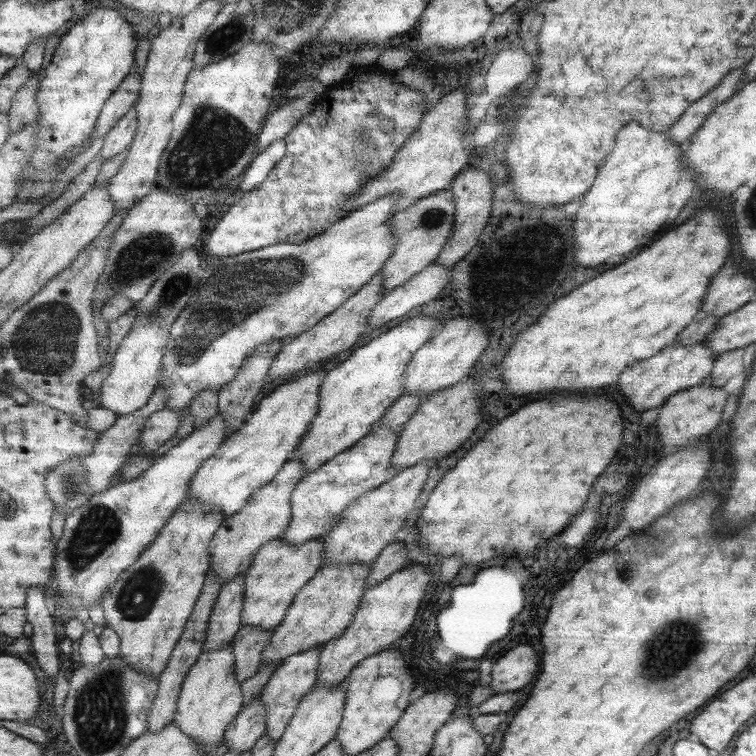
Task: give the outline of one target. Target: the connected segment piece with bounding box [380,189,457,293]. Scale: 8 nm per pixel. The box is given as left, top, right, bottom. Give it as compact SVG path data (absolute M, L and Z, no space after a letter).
M444 189L414 202L392 217L392 234L396 236L396 249L386 265L382 265L382 292L410 281L418 272L426 269L442 254L442 247L450 240L454 229L456 202L451 189Z

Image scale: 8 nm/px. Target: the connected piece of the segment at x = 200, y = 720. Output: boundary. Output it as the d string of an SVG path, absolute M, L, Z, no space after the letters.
M233 643L214 650L214 652L202 653L198 662L188 671L188 675L182 683L177 711L173 722L176 726L196 740L198 744L204 744L206 754L214 750L223 738L226 726L238 716L240 708L245 702L245 692L241 683L236 681L236 666L234 666Z

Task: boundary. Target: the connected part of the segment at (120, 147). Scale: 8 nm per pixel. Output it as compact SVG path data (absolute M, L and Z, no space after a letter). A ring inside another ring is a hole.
M136 102L132 104L132 108L120 118L114 128L110 129L110 133L106 138L102 149L104 162L108 162L110 158L114 158L116 154L124 152L133 144L134 137L138 132L138 110L136 110Z

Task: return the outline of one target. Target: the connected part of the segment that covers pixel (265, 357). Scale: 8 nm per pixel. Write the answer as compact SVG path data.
M270 342L270 344L260 344L254 348L252 354L245 357L245 364L241 366L232 383L225 385L217 394L218 396L218 413L225 421L226 432L235 433L242 426L242 420L248 412L252 412L256 396L260 394L260 388L264 388L264 378L268 377L270 367L274 362L274 357L282 350L282 342Z

